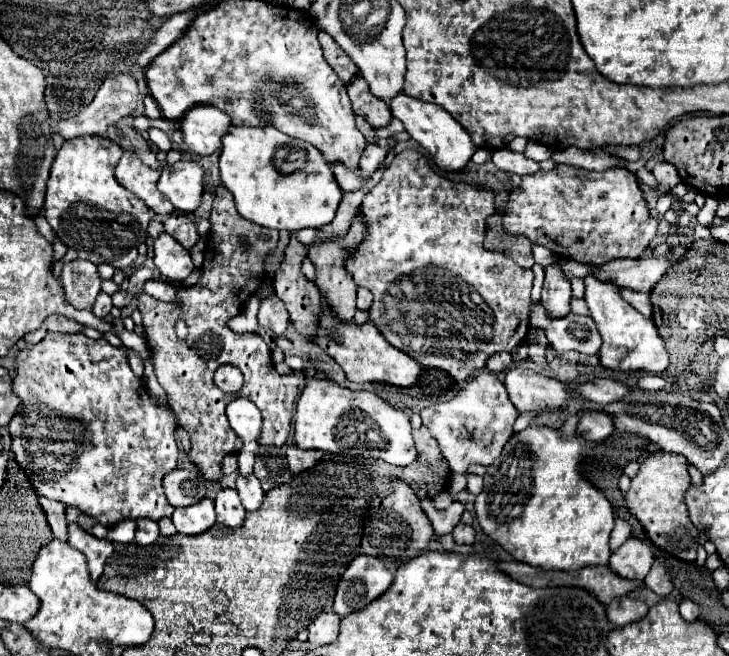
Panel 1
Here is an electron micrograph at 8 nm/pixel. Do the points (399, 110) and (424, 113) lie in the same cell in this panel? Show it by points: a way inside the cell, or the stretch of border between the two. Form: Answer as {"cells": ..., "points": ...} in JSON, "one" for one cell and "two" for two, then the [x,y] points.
{"cells":"one","points":[[401,111]]}

